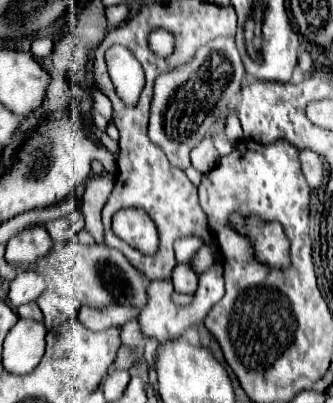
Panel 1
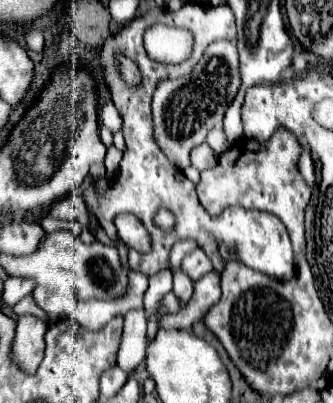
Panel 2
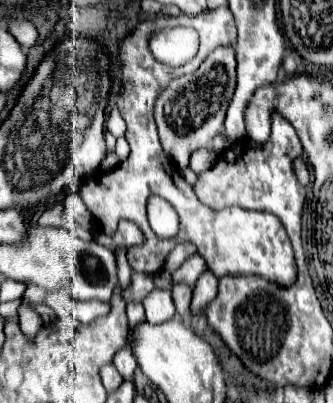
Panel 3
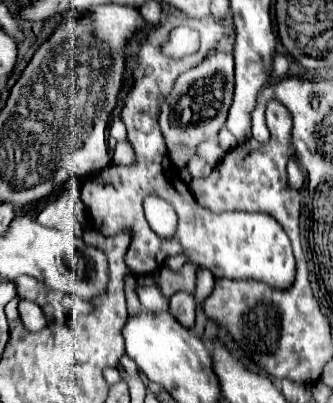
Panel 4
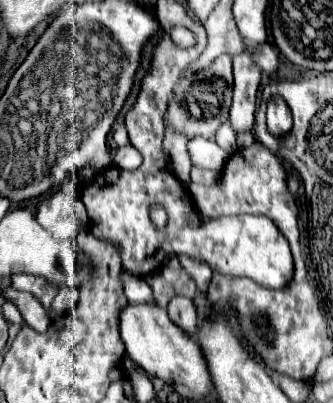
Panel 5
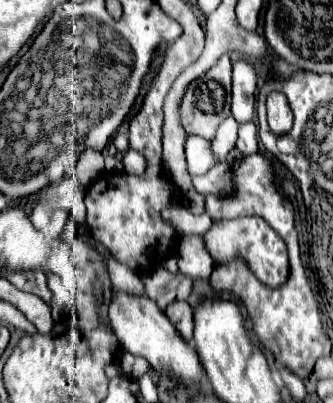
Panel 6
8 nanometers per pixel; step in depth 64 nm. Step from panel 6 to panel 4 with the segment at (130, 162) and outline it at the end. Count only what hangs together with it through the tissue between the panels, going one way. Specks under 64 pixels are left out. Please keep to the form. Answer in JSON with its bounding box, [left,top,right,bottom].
[112,142,136,166]

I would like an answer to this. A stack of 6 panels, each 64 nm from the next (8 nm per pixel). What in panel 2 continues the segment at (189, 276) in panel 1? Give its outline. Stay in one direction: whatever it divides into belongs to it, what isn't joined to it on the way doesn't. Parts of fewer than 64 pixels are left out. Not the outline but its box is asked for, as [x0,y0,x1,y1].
[174,270,194,308]

